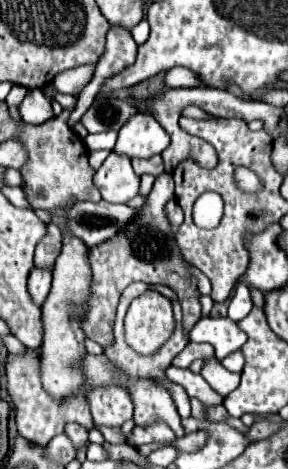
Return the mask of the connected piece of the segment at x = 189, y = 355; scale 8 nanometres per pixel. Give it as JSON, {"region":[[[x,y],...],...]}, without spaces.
{"region":[[[188,343],[172,361],[174,367],[188,367],[194,359],[210,359],[214,357],[214,347],[210,343]]]}

